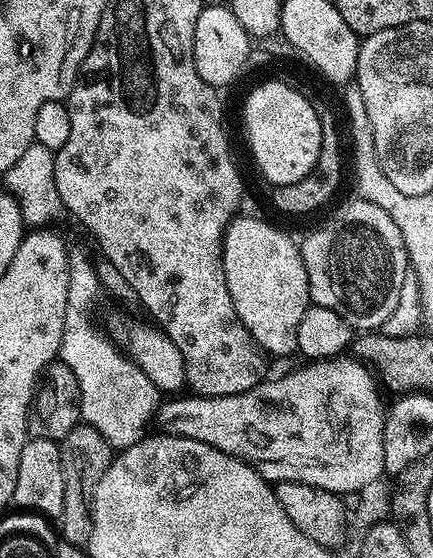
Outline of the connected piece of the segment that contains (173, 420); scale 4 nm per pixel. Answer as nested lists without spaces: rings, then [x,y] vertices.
[[[353,356],[319,358],[307,361],[302,365],[306,366],[300,367],[299,370],[290,370],[287,374],[280,375],[278,379],[274,379],[273,376],[267,377],[260,384],[253,386],[248,392],[229,394],[228,396],[212,396],[211,398],[203,398],[201,396],[189,396],[190,398],[178,398],[182,396],[171,397],[174,398],[171,402],[163,401],[159,405],[156,415],[157,425],[162,425],[159,427],[165,433],[175,434],[177,438],[200,440],[228,456],[247,462],[253,470],[260,472],[260,476],[271,484],[299,482],[300,484],[315,486],[321,490],[330,490],[339,496],[365,491],[367,489],[365,486],[372,485],[378,477],[383,477],[384,474],[384,424],[386,423],[386,410],[384,405],[382,406],[381,396],[378,395],[378,388],[380,390],[379,379],[375,377],[366,363],[359,362]]]

